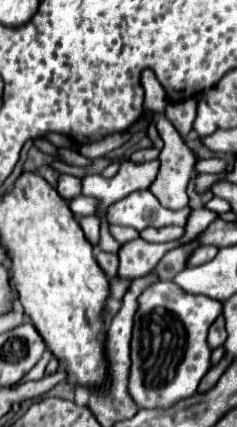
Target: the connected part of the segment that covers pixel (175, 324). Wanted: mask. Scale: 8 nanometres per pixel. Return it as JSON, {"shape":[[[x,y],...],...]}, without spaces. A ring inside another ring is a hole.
{"shape":[[[159,281],[145,289],[139,297],[139,313],[135,315],[135,329],[131,339],[131,375],[129,375],[129,389],[135,403],[141,407],[153,409],[155,405],[171,405],[175,401],[191,397],[203,375],[211,369],[211,347],[207,345],[207,333],[209,325],[219,317],[221,303],[209,297],[201,295],[189,295],[183,293],[177,285],[171,285],[171,281]]]}

